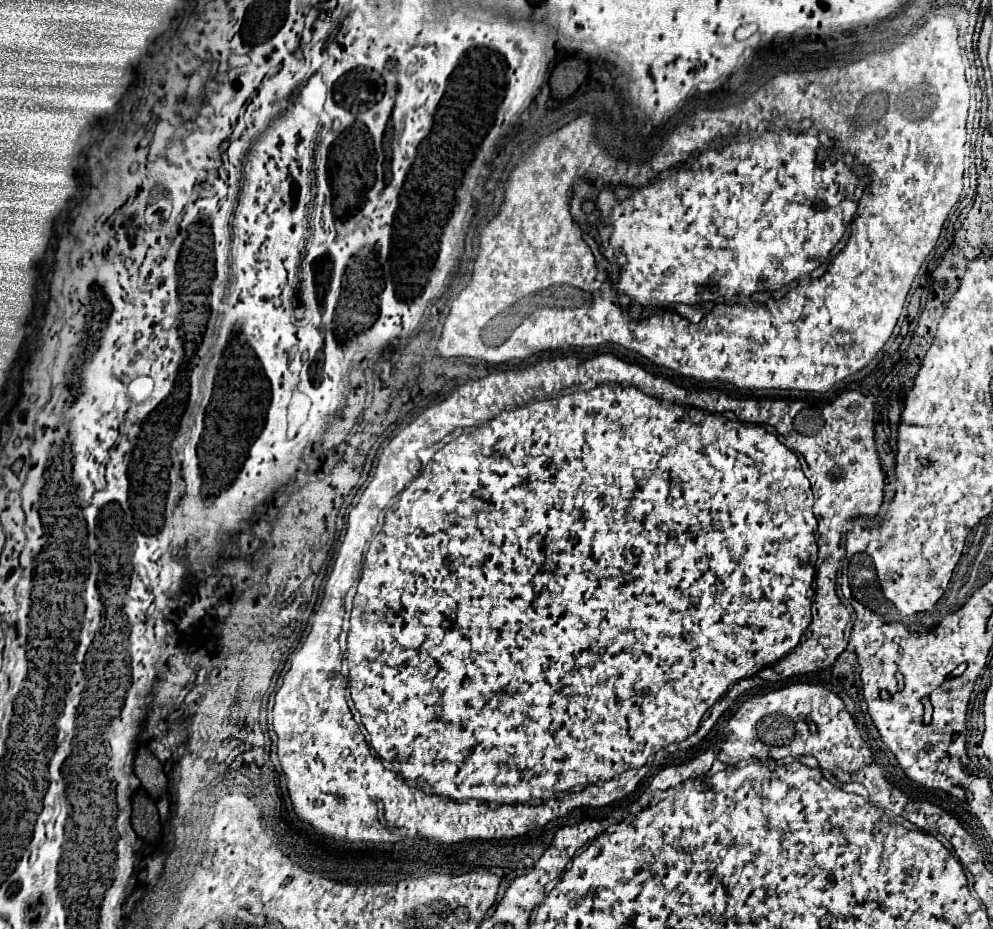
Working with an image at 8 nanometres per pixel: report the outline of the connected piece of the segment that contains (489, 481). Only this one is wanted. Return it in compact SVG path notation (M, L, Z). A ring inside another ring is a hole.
M602 353L602 355L596 355L596 357L585 361L579 361L575 357L560 357L554 359L554 361L541 360L525 368L512 368L512 370L507 369L491 373L486 375L484 379L470 381L470 383L458 387L450 397L446 397L442 403L426 409L416 421L412 421L394 439L390 439L390 443L382 449L382 455L380 455L376 471L374 471L374 479L364 489L358 505L348 515L348 529L346 529L344 541L342 541L342 545L338 549L332 573L328 575L320 607L314 613L310 633L308 633L306 641L302 643L302 647L296 651L296 655L292 655L292 665L290 665L288 673L284 675L282 687L278 689L278 693L274 697L272 727L274 727L276 735L278 735L278 759L280 759L284 775L286 775L288 795L292 799L294 811L296 811L300 821L312 825L320 835L326 835L326 837L336 839L336 841L352 841L352 843L390 843L390 845L394 845L398 841L402 841L402 839L416 839L416 837L420 837L420 839L434 841L438 845L456 845L456 843L462 843L462 841L476 841L476 839L488 841L488 839L520 837L526 835L534 827L542 828L550 821L563 815L568 815L572 809L576 809L580 805L604 807L604 805L608 805L612 801L618 801L618 799L626 797L628 793L632 793L634 787L638 785L638 781L641 781L648 772L648 766L642 767L646 763L646 759L650 755L654 755L656 751L672 745L672 743L688 739L698 729L704 713L728 691L730 685L738 683L740 679L752 677L762 667L772 665L772 663L774 663L771 666L772 669L776 673L780 673L782 679L786 679L826 669L826 667L830 667L836 661L836 657L846 649L844 631L846 631L846 627L850 623L850 613L842 605L842 601L838 599L838 593L836 593L836 575L838 575L842 559L846 557L846 549L842 547L844 529L852 529L852 523L856 519L866 519L866 523L872 523L874 517L878 515L878 511L882 507L882 499L884 499L884 473L882 473L882 467L880 467L880 461L878 461L878 453L876 453L876 445L874 445L874 428L876 423L872 397L864 395L860 391L844 391L832 403L810 403L810 401L800 401L800 399L796 399L796 401L792 401L792 399L732 399L732 397L728 397L724 393L716 393L716 395L692 393L690 395L688 391L678 389L676 386L669 379L655 376L642 367L638 367L638 365L626 363L626 361L618 359L618 357L614 357L612 353ZM724 411L736 413L740 417L740 421L730 421L724 415L716 415L716 413L724 413ZM762 425L774 427L774 431L778 433L778 437L780 437L780 441L784 445L778 441L776 435L772 435ZM790 449L796 451L806 461L804 473L802 473L798 457ZM814 577L816 577L816 609L818 609L818 617L820 617L816 621L812 621L812 615L810 615L810 607L812 607L812 599L814 599ZM576 785L588 785L588 787L584 787L582 791L570 791ZM560 791L570 791L570 793L564 793L562 797L556 797L556 793L560 793Z

